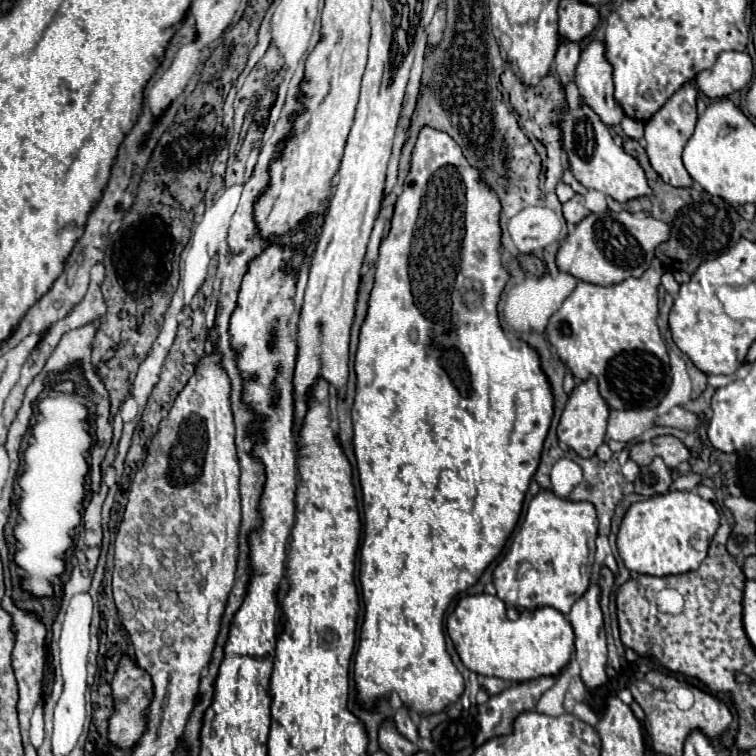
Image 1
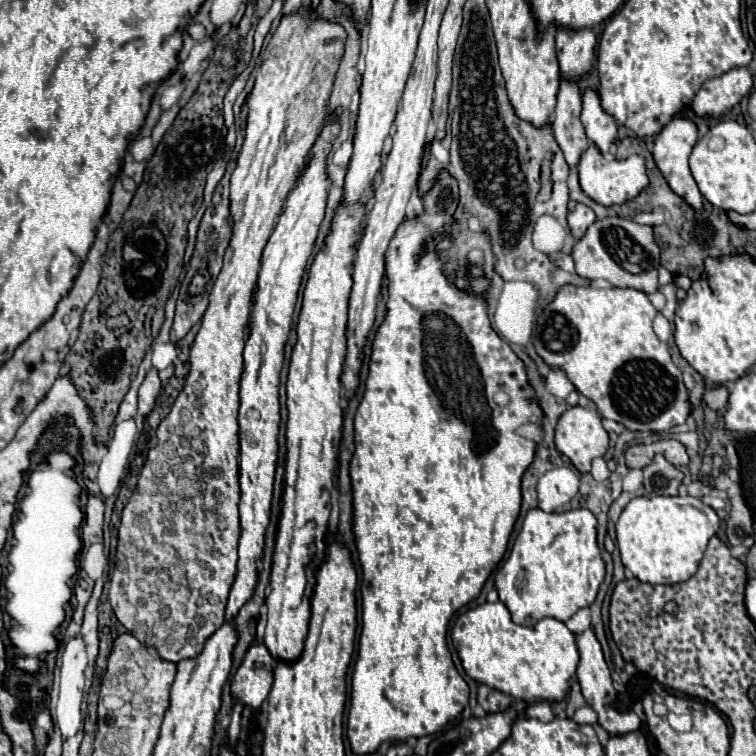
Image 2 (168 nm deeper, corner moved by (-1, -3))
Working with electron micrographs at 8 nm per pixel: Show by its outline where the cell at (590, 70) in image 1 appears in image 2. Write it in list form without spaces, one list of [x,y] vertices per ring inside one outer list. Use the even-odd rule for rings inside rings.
[[[587,88],[583,94],[583,110],[581,110],[581,122],[585,126],[585,134],[591,142],[597,144],[597,148],[605,154],[609,150],[609,144],[617,138],[617,122],[613,116],[609,116],[601,108],[601,98],[595,88]]]

